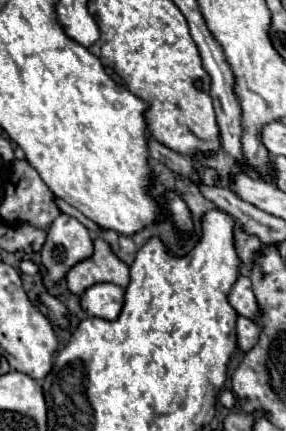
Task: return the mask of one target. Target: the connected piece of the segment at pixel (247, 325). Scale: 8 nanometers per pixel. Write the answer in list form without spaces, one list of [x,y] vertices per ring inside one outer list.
[[[238,316],[236,336],[238,336],[238,352],[248,352],[248,348],[252,348],[260,338],[260,326],[244,316]]]

